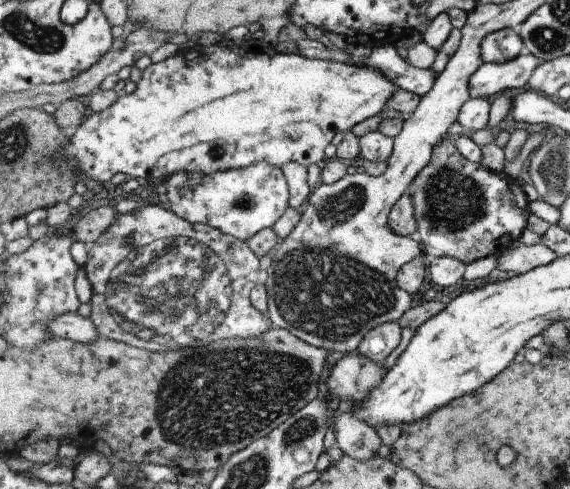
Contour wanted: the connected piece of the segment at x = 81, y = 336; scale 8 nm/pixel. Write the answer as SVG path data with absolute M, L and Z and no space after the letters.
M71 312L50 323L50 336L71 338L86 344L95 343L102 335L98 325L91 316Z

